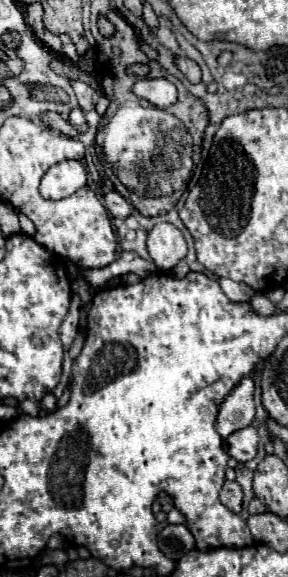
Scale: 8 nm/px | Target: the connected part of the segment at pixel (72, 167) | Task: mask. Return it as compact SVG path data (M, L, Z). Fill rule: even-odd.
M62 160L48 168L40 182L40 194L48 200L62 200L86 186L86 168L80 160Z

